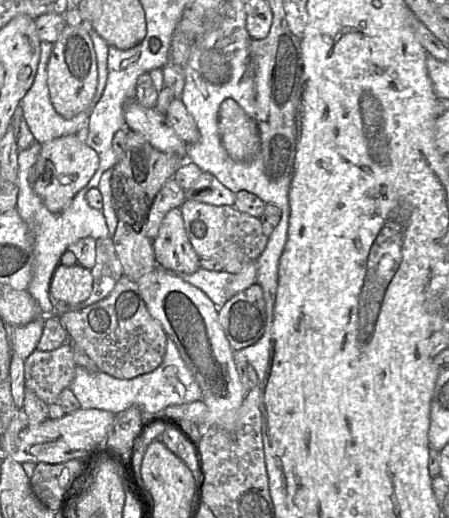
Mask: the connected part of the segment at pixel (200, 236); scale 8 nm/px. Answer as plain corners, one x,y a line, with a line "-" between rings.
185,200
180,209
186,234
197,255
218,261
228,273
239,273
248,263
256,261
267,246
268,236
263,232
260,217
242,213
234,205
214,206

